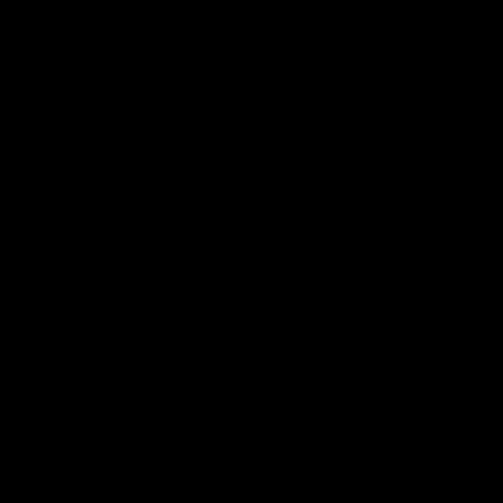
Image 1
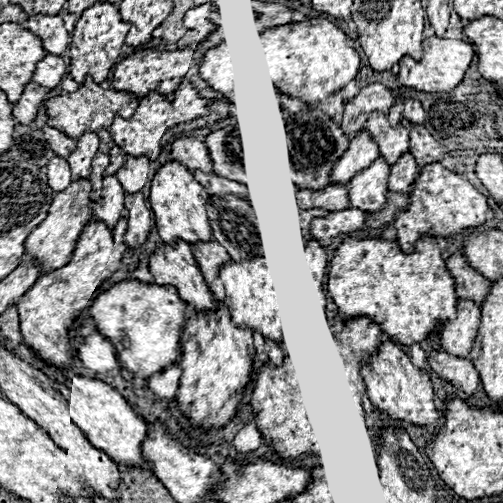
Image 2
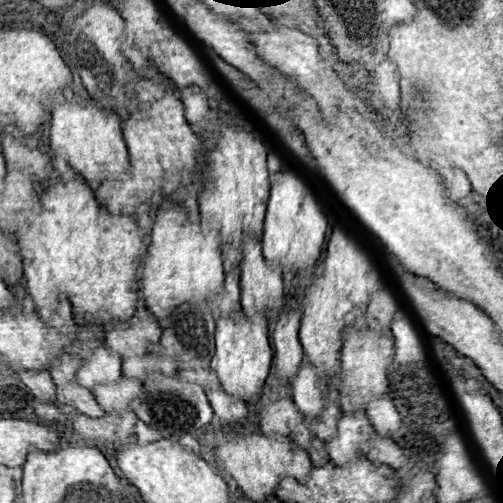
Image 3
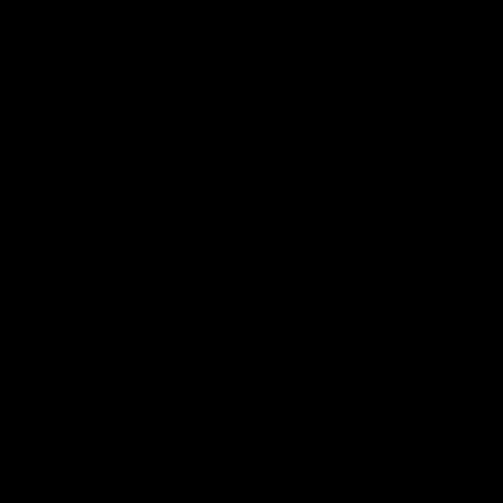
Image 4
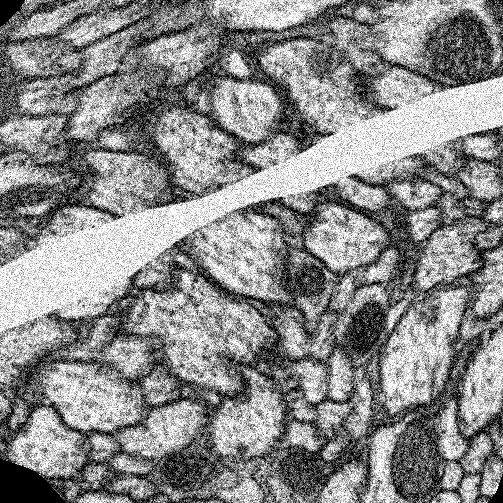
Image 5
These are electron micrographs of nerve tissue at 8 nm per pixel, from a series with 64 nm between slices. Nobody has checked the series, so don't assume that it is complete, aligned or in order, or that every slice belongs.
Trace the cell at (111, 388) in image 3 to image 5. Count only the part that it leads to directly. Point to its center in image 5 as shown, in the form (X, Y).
(342, 384)

